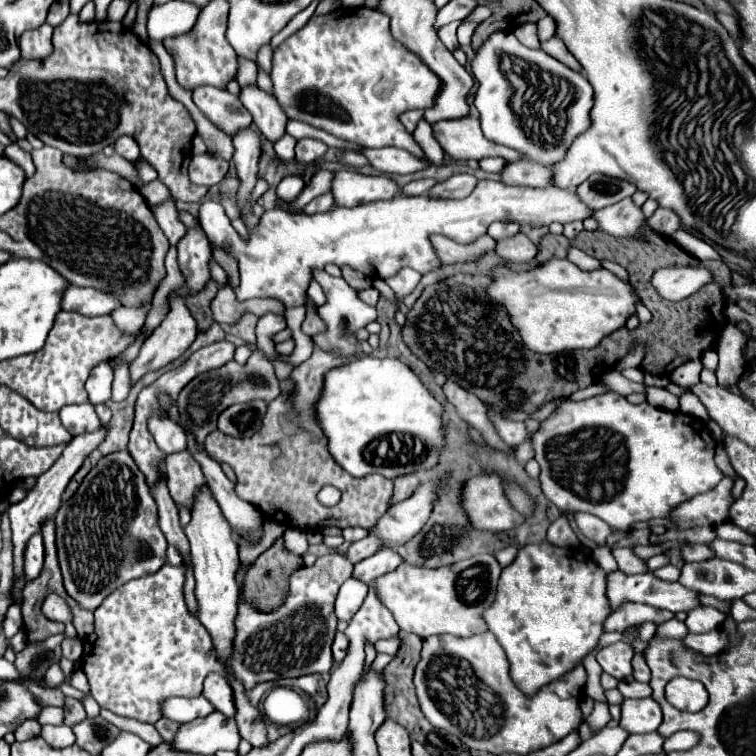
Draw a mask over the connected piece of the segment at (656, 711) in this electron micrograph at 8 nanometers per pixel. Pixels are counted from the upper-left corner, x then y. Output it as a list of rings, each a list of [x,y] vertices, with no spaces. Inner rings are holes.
[[[653,698],[625,700],[619,726],[631,734],[645,734],[645,732],[655,732],[661,720],[663,720],[661,708]]]

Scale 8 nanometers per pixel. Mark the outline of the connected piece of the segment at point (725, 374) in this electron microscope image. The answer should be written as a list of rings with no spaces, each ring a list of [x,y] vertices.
[[[725,326],[721,334],[721,342],[717,348],[719,354],[719,366],[717,366],[717,378],[723,386],[735,386],[743,374],[743,346],[745,346],[745,334],[735,326]]]

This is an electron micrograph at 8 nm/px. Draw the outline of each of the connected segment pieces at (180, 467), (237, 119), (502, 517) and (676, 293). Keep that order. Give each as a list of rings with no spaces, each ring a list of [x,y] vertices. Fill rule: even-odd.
[[[187,450],[167,456],[167,486],[175,504],[191,510],[191,496],[201,486],[201,468]]]
[[[199,86],[193,90],[195,106],[223,132],[233,136],[239,128],[247,128],[251,124],[251,114],[235,96],[221,88]]]
[[[483,474],[471,478],[463,490],[463,508],[479,530],[513,530],[523,524],[523,516],[509,504],[499,476]]]
[[[701,266],[687,268],[661,268],[653,274],[651,284],[665,300],[679,302],[713,281],[713,272]],[[687,294],[687,296],[685,296]]]

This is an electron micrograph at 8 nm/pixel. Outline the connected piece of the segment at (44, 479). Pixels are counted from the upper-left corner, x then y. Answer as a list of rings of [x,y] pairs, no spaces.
[[[103,426],[101,430],[95,430],[95,432],[87,432],[87,434],[83,434],[83,436],[75,436],[75,438],[69,442],[69,446],[65,448],[65,452],[59,456],[59,460],[57,460],[45,474],[41,474],[41,476],[37,478],[37,482],[35,482],[33,490],[27,494],[27,498],[21,500],[21,502],[17,502],[17,504],[13,504],[13,506],[9,508],[11,534],[13,534],[13,536],[11,536],[11,542],[13,542],[13,580],[19,580],[19,578],[25,576],[25,572],[23,572],[23,552],[25,552],[27,540],[29,540],[33,534],[41,532],[43,524],[55,516],[55,512],[57,512],[59,506],[61,506],[61,494],[63,494],[63,490],[67,488],[69,480],[71,480],[73,474],[81,468],[83,460],[105,440],[105,434],[107,434],[107,426]]]

